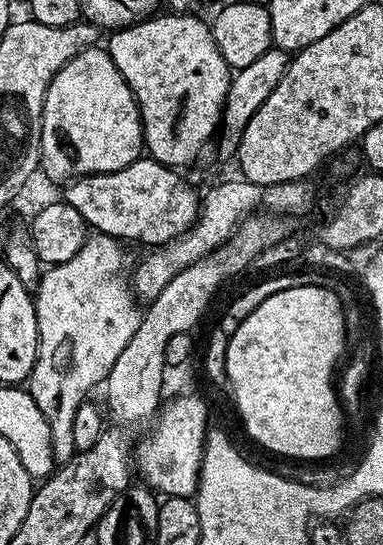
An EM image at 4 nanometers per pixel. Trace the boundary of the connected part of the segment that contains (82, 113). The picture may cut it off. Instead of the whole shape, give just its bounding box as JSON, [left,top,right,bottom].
[41,49,144,182]

